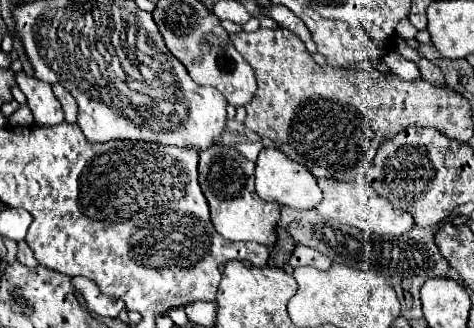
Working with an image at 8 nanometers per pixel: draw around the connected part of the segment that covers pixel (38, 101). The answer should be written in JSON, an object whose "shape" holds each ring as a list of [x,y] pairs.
{"shape":[[[19,71],[17,85],[27,95],[27,105],[33,111],[37,125],[59,125],[63,121],[63,109],[57,103],[57,97],[53,95],[49,83]]]}

